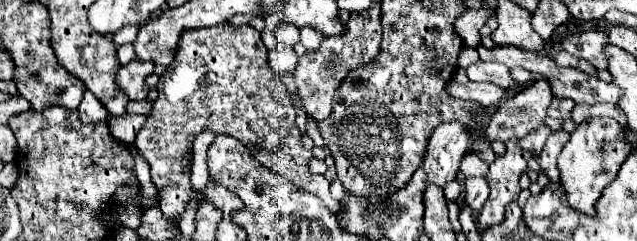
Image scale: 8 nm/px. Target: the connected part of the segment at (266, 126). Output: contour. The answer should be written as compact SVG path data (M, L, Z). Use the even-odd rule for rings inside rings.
M219 23L215 27L207 29L193 29L185 31L185 35L179 41L179 49L171 65L165 69L165 73L159 77L159 87L157 87L157 101L147 117L145 127L137 133L135 147L143 153L147 163L151 165L151 177L153 183L159 189L159 209L169 221L179 221L181 215L187 209L189 201L197 201L197 205L209 201L217 209L221 209L225 215L231 211L241 211L243 203L241 199L231 193L223 183L207 183L203 191L195 191L191 185L191 151L193 151L193 141L199 133L203 131L213 131L215 135L231 135L239 139L241 143L253 147L255 151L265 149L269 153L289 153L295 163L305 165L313 157L309 149L303 147L301 143L301 133L295 127L295 111L289 99L289 91L279 83L279 79L269 71L269 57L267 57L267 47L261 39L261 33L249 25L241 25L237 29L231 29L227 23Z

